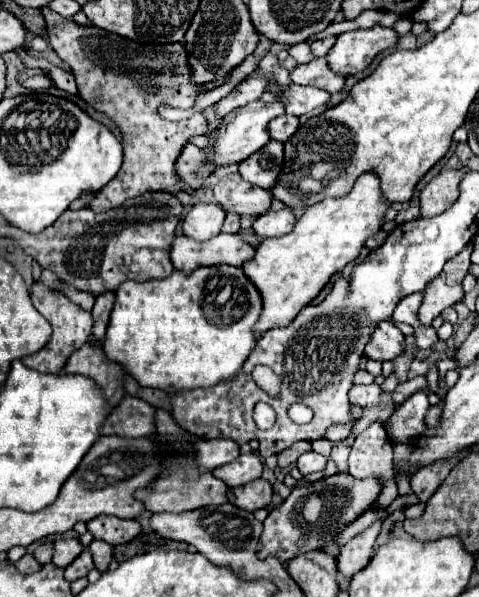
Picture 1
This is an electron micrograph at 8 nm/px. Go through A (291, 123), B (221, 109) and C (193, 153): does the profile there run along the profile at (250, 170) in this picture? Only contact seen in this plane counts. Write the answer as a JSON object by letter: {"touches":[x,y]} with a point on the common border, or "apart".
{"A":{"touches":[277,140]},"B":"apart","C":"apart"}

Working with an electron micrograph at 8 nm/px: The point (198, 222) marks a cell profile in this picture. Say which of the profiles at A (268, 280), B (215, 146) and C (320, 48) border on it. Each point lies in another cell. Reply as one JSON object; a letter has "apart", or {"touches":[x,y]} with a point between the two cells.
{"A":"apart","B":"apart","C":"apart"}

